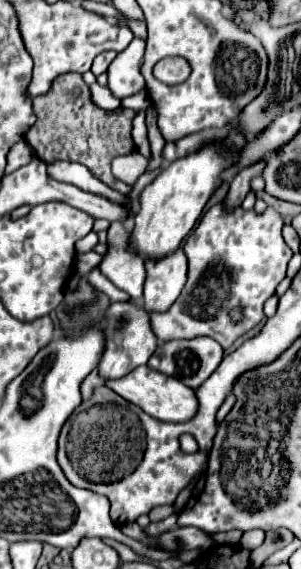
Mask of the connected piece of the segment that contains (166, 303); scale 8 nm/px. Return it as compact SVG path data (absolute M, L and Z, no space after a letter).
M176 250L158 262L146 260L146 284L144 284L144 310L166 312L176 302L188 280L188 264L184 250Z

